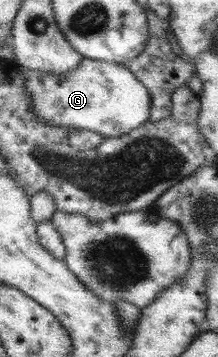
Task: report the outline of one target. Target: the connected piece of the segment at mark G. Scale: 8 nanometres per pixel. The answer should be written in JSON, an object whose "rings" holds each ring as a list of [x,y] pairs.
{"rings":[[[84,59],[81,64],[65,74],[43,74],[32,70],[22,70],[16,67],[23,75],[26,92],[30,94],[29,102],[33,107],[33,114],[42,122],[50,126],[68,130],[90,130],[103,138],[118,138],[139,129],[144,122],[150,119],[151,94],[146,85],[139,82],[136,76],[124,66],[114,62]]]}

